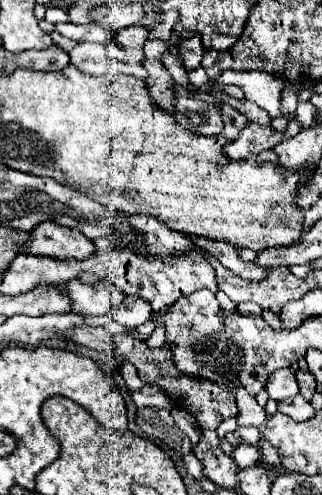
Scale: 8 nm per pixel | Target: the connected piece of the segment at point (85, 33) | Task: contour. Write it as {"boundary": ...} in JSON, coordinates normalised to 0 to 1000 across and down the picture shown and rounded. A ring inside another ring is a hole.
{"boundary":[[[171,48],[171,61],[208,77],[227,77],[239,85],[332,85],[351,77],[339,61],[326,61],[314,48]]]}

